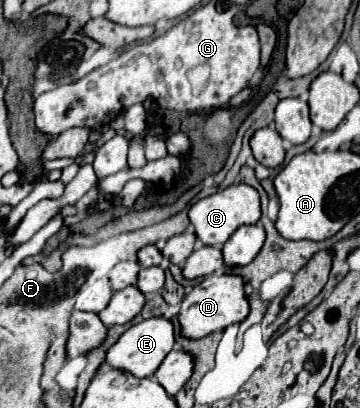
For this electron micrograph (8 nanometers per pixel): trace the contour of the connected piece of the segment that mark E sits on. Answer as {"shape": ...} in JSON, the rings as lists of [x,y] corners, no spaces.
{"shape":[[[159,316],[159,318],[149,318],[143,320],[135,326],[131,326],[119,340],[117,344],[107,352],[107,360],[105,364],[109,368],[119,368],[125,372],[135,374],[137,378],[153,378],[159,364],[165,360],[167,352],[173,350],[173,324],[171,320]]]}

